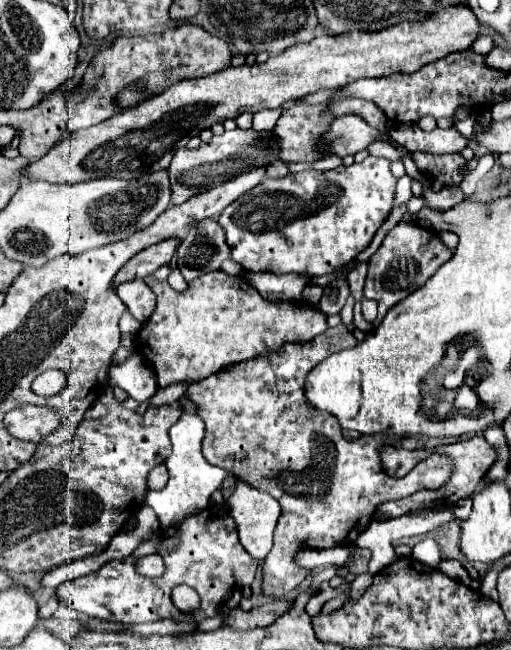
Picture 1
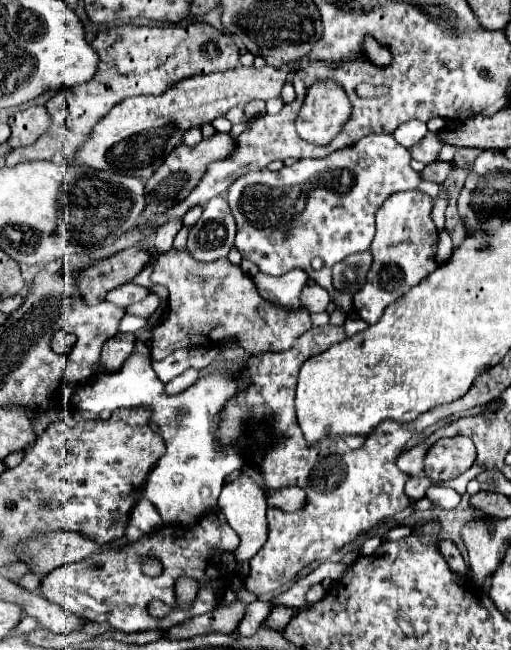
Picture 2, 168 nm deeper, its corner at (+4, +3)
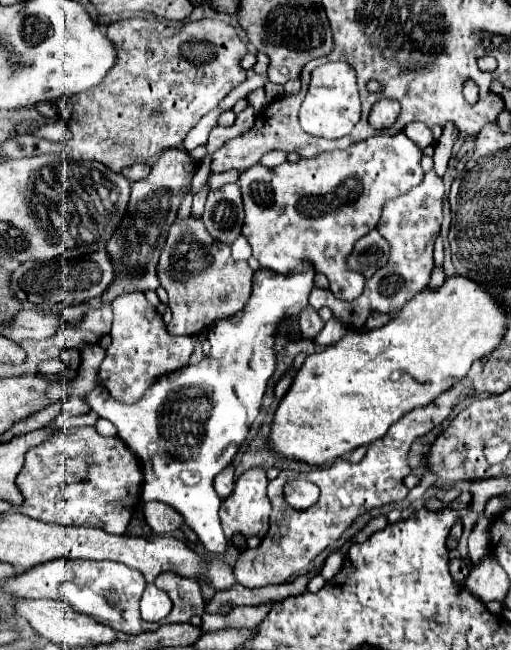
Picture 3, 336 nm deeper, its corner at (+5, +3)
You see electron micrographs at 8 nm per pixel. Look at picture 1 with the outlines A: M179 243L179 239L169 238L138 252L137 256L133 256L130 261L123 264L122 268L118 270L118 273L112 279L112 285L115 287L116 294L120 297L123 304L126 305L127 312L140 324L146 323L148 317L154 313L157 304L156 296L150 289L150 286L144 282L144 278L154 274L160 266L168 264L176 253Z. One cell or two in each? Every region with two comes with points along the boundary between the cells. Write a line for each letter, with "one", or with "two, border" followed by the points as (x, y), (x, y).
A: two, border (143, 279), (131, 279), (115, 287)

